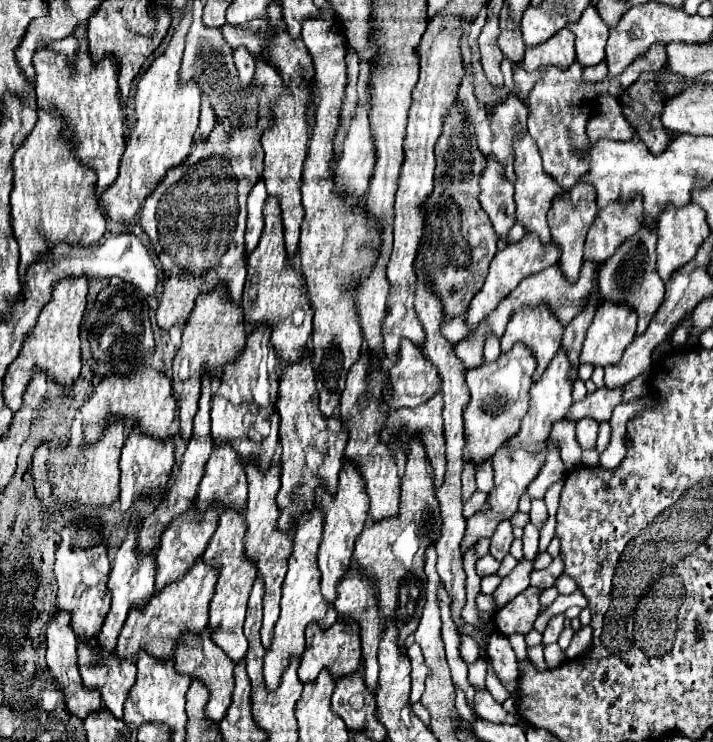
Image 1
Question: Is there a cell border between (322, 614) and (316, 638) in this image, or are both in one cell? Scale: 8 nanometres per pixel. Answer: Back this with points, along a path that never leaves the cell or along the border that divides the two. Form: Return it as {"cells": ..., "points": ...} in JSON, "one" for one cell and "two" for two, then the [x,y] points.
{"cells":"two","points":[[302,655],[305,651],[305,632],[308,629],[308,625],[317,623],[318,627],[327,629],[337,621],[338,617]]}

